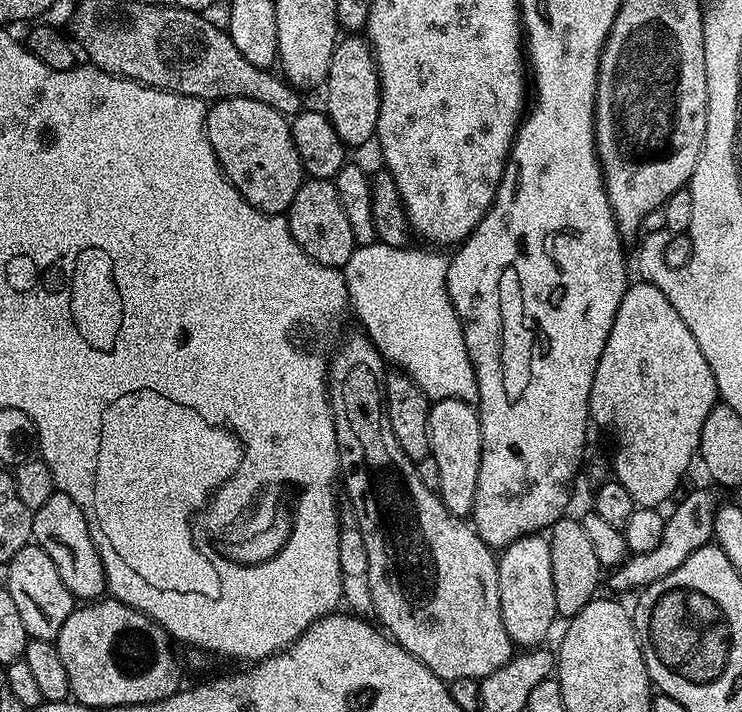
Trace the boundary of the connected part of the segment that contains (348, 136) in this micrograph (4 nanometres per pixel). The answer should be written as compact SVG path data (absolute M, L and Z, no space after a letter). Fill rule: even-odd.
M348 34L337 39L336 49L330 58L330 70L322 85L325 92L323 111L334 126L334 134L349 149L360 148L367 140L371 141L376 135L378 126L378 106L380 102L380 80L376 73L376 59L372 56L372 45L360 34Z

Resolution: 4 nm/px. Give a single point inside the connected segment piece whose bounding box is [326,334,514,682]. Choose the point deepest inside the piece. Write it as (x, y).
(433, 580)

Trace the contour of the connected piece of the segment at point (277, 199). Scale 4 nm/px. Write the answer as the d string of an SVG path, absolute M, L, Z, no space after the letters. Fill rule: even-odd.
M231 96L215 101L207 109L204 129L224 177L236 187L238 194L268 216L287 213L294 194L298 194L306 179L292 141L289 117L274 110L274 106L266 106L266 102Z

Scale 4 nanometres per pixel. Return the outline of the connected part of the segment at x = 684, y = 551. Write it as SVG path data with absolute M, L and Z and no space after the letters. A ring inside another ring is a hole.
M696 488L693 492L682 496L675 501L676 509L672 513L670 511L667 513L662 530L662 542L658 542L658 546L654 546L654 550L629 555L624 563L611 569L609 576L612 577L609 580L607 577L607 587L609 584L616 592L633 591L632 593L635 593L641 586L658 582L662 578L666 578L666 574L674 574L674 570L678 570L678 566L682 566L682 562L686 562L686 558L690 558L690 554L694 554L694 550L710 543L713 539L714 514L718 507L718 499L716 500L714 493L707 492L704 488Z

